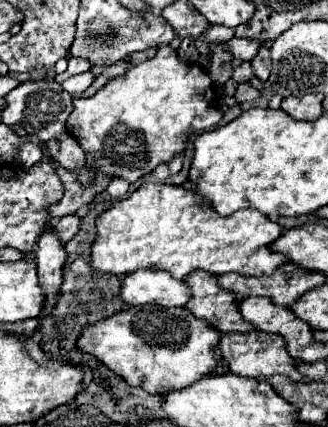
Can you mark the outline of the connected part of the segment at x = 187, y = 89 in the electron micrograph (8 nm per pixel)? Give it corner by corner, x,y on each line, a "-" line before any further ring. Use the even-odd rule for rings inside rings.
160,45
152,59
140,65
132,65
122,75
108,81
96,95
74,99
74,111
66,123
72,137
78,139
84,153
92,155
94,167
110,177
122,177
128,183
152,173
158,165
168,163
172,157
186,149
186,141
194,131
206,131
222,119
222,111
216,105
216,87
206,69
198,63
186,63
178,57
170,45

